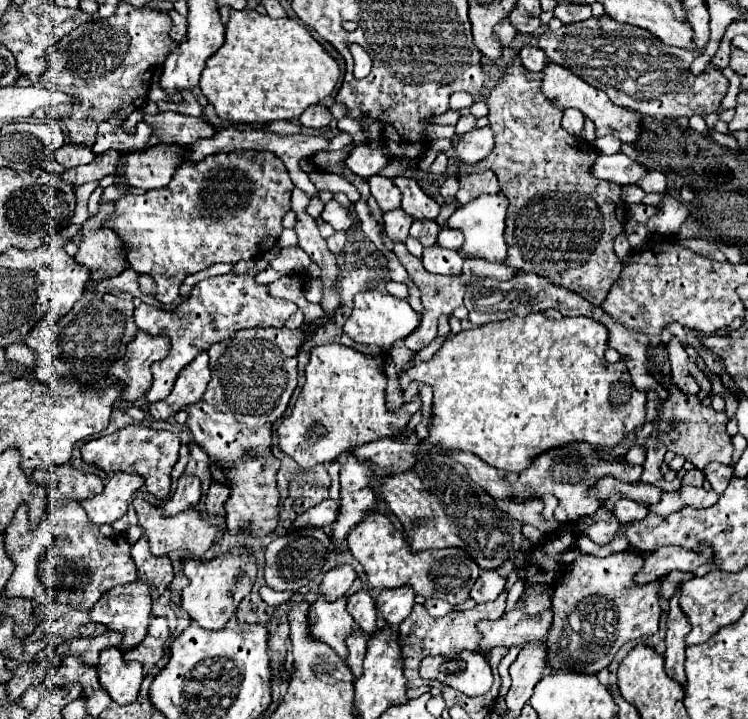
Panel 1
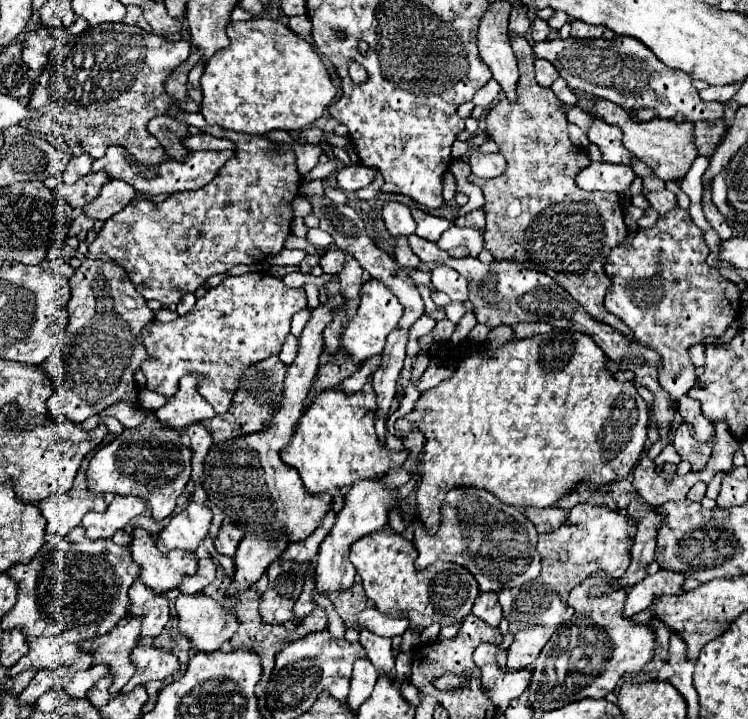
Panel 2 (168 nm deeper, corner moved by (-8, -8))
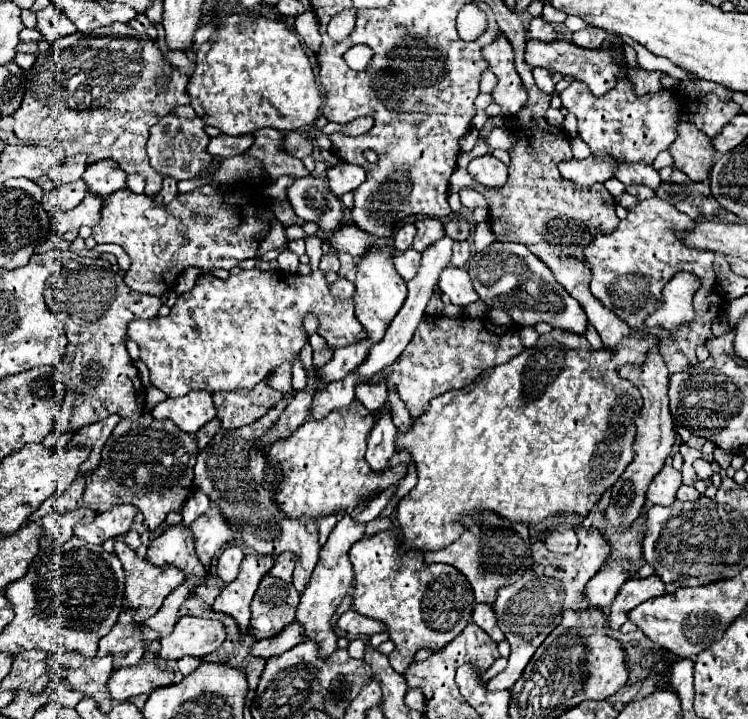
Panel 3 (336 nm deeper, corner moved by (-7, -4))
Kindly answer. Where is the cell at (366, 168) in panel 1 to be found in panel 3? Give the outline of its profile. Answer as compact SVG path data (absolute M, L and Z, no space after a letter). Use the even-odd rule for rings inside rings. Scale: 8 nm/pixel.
M337 163L327 171L329 189L335 193L335 197L343 197L349 191L355 191L365 181L365 169L359 165L349 163Z

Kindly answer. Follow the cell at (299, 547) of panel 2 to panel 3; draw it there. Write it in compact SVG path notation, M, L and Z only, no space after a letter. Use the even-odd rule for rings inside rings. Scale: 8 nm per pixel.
M281 553L277 559L275 559L275 565L273 569L269 571L271 577L277 577L285 583L291 583L291 575L293 575L293 565L295 565L295 555L287 555L287 553Z

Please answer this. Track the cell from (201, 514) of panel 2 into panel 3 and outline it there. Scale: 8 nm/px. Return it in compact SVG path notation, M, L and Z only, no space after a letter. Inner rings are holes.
M173 525L161 537L157 537L147 549L147 561L151 565L175 565L185 573L185 581L191 581L191 589L195 591L199 585L213 579L209 567L205 567L195 553L195 543L189 527Z

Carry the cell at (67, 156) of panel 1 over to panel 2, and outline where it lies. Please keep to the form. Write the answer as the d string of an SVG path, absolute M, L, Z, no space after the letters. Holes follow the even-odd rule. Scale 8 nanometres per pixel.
M82 153L78 157L72 157L70 163L68 163L68 169L62 173L62 181L64 183L76 183L80 177L84 177L84 175L90 173L90 167L92 167L90 155Z

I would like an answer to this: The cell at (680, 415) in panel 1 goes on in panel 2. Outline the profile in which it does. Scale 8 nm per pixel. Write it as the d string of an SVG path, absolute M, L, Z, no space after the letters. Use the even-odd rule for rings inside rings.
M682 423L676 431L674 431L674 449L678 451L678 455L684 461L690 461L692 471L702 471L706 467L706 463L712 457L712 449L714 449L716 437L712 437L706 443L696 441L694 433L692 433L692 425Z

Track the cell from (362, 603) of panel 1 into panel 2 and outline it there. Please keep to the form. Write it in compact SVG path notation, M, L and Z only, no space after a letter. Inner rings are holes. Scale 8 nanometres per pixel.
M360 629L360 639L358 639L364 649L366 649L366 657L372 661L372 665L388 675L390 679L396 677L394 671L394 655L392 655L392 641L388 637L380 637L374 633L368 633L368 629Z

